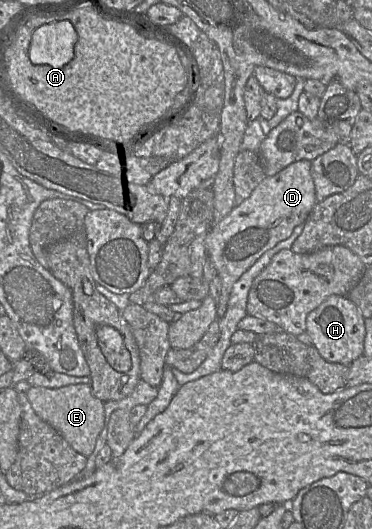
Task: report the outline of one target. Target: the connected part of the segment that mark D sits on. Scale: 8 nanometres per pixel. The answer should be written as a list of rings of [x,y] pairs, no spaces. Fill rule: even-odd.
[[[296,161],[273,176],[265,177],[241,204],[219,223],[205,238],[207,254],[221,279],[217,301],[217,319],[224,316],[234,283],[267,250],[290,237],[294,228],[303,224],[317,204],[315,185],[311,175],[311,161]]]

